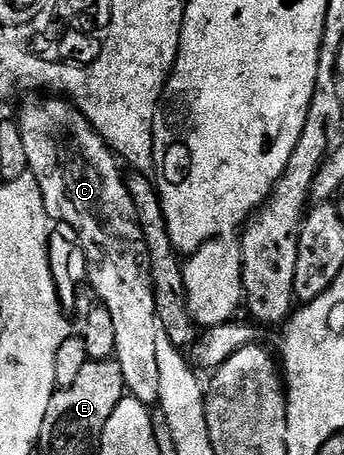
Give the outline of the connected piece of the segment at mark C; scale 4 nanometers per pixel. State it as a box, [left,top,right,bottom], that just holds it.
[16,96,159,408]

